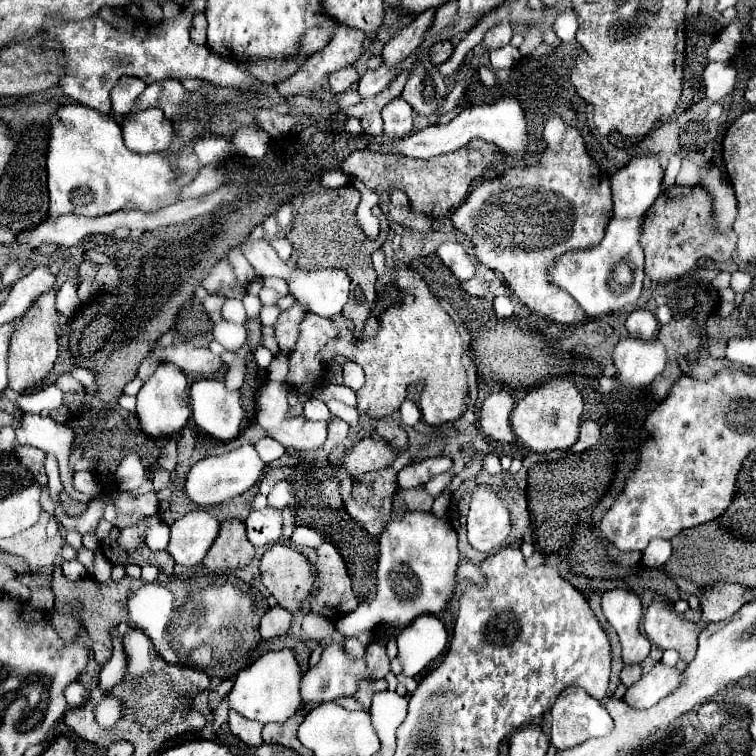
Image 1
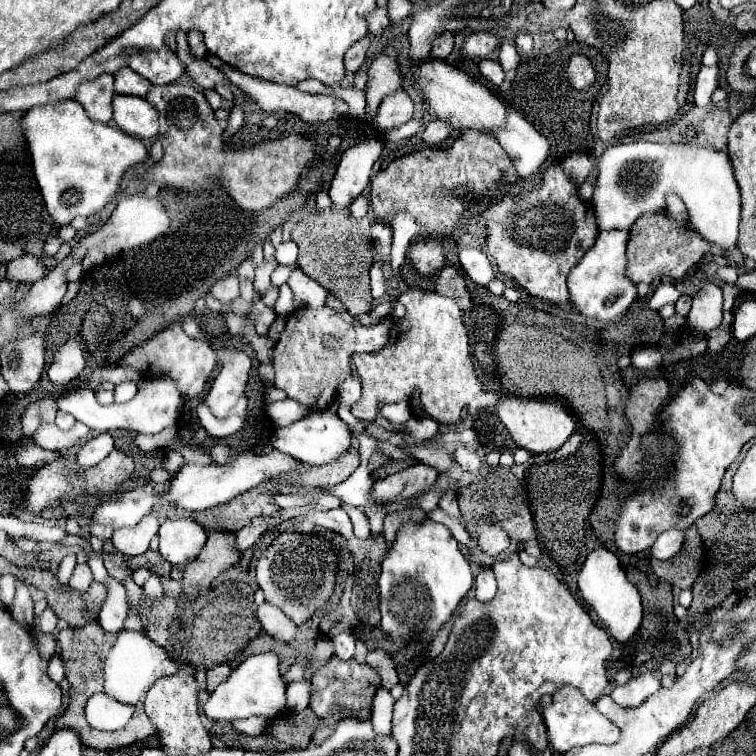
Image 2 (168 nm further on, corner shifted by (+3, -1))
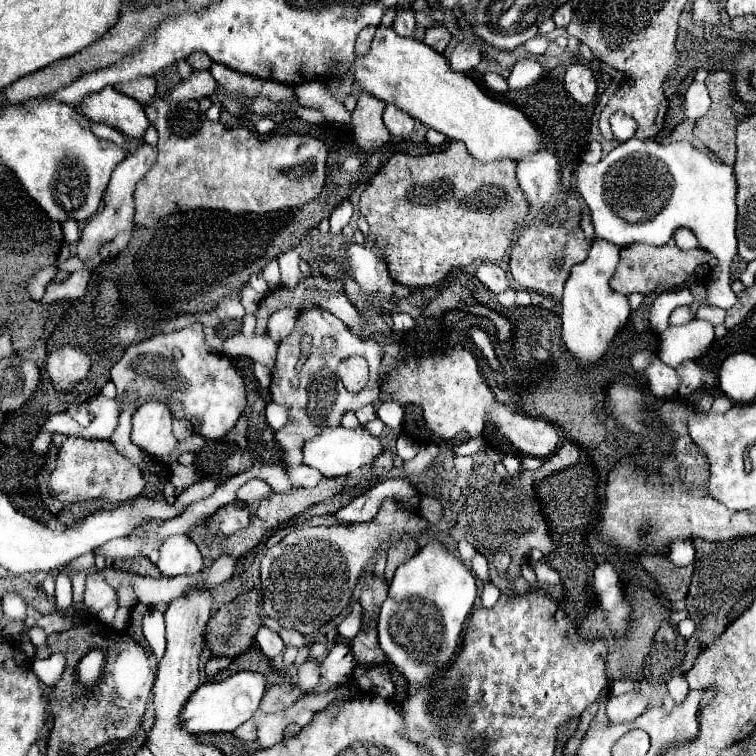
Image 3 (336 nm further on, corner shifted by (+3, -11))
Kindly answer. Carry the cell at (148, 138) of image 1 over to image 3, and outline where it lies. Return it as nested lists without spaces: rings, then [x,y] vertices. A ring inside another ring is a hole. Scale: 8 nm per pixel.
[[[103,88],[101,92],[97,92],[97,96],[85,96],[79,108],[89,120],[109,124],[129,138],[139,140],[149,128],[143,106],[129,96],[115,92],[113,88]]]

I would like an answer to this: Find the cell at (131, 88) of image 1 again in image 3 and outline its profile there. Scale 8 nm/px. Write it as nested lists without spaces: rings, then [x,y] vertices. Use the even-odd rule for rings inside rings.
[[[141,76],[141,78],[135,78],[131,82],[117,84],[115,88],[119,88],[123,94],[135,98],[137,102],[147,104],[155,96],[155,86],[157,86],[157,82],[153,76]]]

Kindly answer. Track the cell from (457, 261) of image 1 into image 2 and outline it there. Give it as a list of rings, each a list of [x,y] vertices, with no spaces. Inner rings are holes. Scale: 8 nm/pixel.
[[[473,246],[459,248],[459,262],[465,270],[465,274],[477,282],[477,284],[489,284],[495,280],[495,270],[491,266],[489,256],[483,250],[477,250]]]

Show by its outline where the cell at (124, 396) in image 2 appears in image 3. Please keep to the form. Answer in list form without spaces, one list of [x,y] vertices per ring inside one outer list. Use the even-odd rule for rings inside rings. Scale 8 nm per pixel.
[[[99,394],[91,398],[89,405],[94,406],[95,418],[91,420],[91,424],[87,428],[83,428],[83,436],[85,438],[101,438],[101,440],[109,440],[113,430],[117,428],[119,422],[119,414],[121,414],[121,402],[117,400],[109,400]]]

